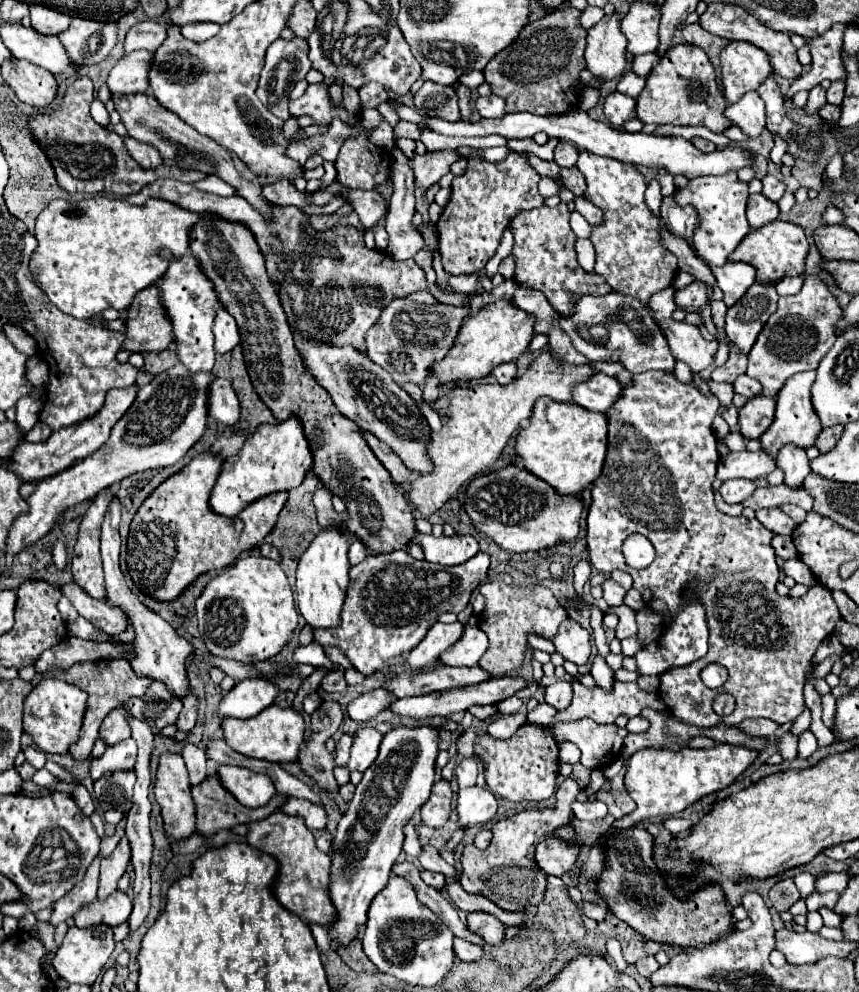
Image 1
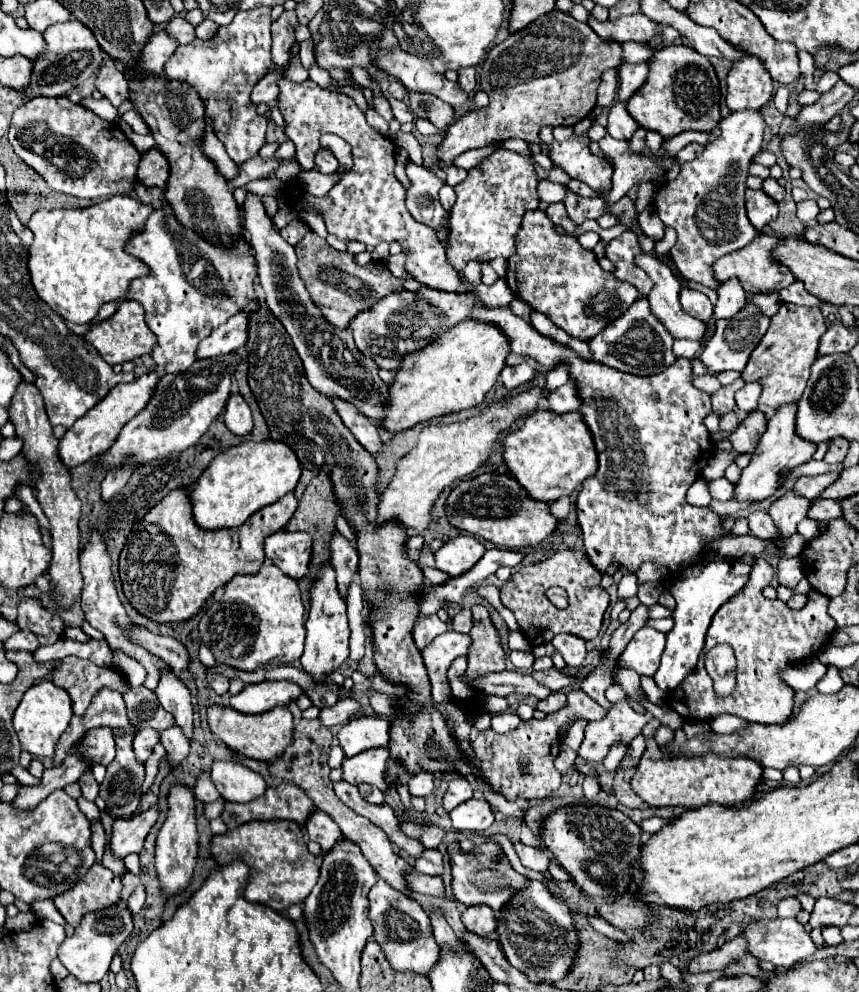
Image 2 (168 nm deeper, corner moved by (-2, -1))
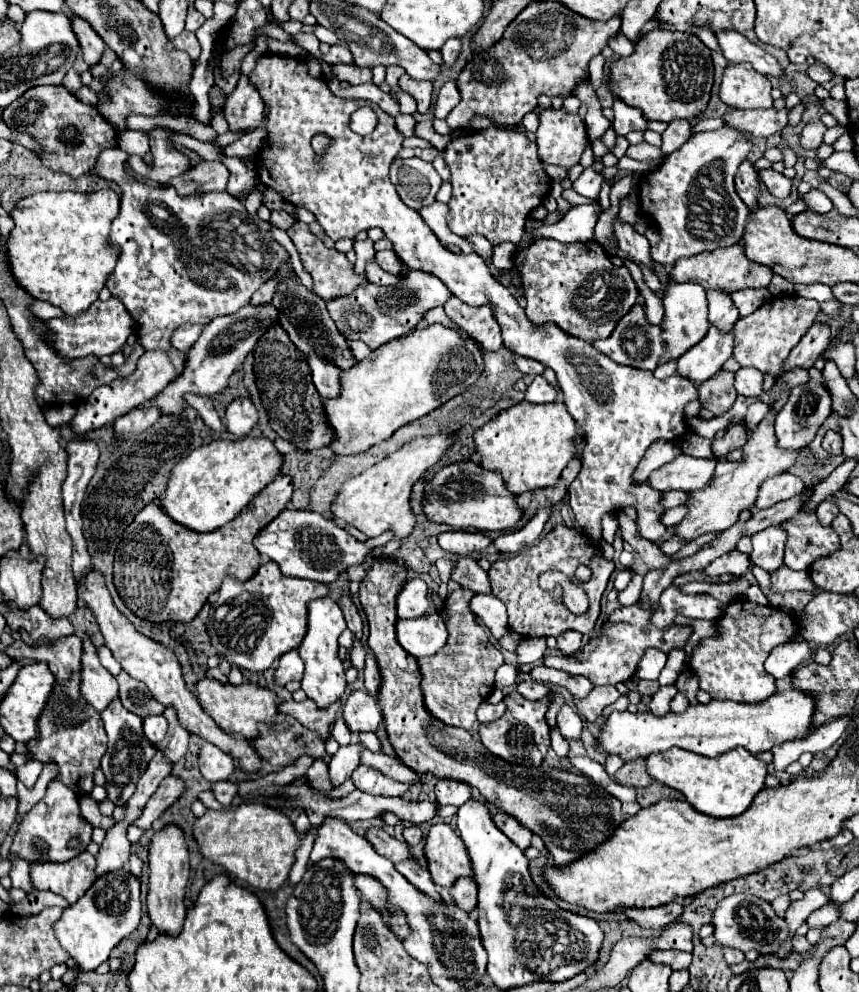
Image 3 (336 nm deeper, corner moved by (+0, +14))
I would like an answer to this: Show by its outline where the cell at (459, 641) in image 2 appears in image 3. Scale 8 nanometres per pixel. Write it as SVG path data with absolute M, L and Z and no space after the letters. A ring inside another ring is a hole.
M428 613L426 617L416 619L398 619L396 621L396 639L406 653L412 657L434 655L446 645L448 631L444 619L438 613Z

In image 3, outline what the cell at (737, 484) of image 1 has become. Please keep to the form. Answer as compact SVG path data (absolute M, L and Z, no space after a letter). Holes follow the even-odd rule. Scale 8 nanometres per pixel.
M678 455L670 463L662 465L660 469L652 471L648 477L648 485L658 489L660 493L666 491L696 491L702 489L714 473L716 461L712 459L696 459L688 455Z

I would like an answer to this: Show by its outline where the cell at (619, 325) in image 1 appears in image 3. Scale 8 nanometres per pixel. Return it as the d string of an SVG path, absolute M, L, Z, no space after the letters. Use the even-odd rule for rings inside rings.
M636 303L630 309L630 313L626 317L622 317L622 321L616 325L614 333L608 339L596 341L594 347L598 351L602 351L604 355L608 355L618 365L636 367L636 369L644 369L644 371L654 371L658 367L658 357L664 353L664 343L662 343L660 333L662 333L662 329L658 325L652 327L652 325L646 323L646 311L640 303Z

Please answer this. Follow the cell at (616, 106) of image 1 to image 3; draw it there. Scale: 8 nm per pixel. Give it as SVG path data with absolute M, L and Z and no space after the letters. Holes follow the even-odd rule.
M614 101L614 131L618 135L626 135L630 131L646 131L648 121L642 117L640 109L634 109L622 101Z

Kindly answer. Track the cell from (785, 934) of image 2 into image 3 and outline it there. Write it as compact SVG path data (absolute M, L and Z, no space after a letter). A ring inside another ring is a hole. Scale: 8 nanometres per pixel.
M744 893L722 899L712 915L712 925L714 925L712 935L716 939L716 945L740 949L742 953L750 949L756 949L758 953L776 953L778 945L788 937L788 923L772 911L770 903Z

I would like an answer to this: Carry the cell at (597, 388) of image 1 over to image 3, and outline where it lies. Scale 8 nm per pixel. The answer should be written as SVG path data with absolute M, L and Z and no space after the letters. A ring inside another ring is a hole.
M534 377L532 385L526 389L526 401L528 403L534 403L534 405L542 405L542 403L552 403L556 401L558 397L558 391L548 385L548 381L544 377Z

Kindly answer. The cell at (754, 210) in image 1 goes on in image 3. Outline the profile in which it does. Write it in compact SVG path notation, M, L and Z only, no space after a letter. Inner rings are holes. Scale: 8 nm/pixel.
M748 159L742 161L742 165L738 167L734 185L736 185L738 197L746 203L746 207L754 209L754 205L758 205L756 199L758 199L758 193L760 193L760 181L758 181L756 169L752 167L752 163Z

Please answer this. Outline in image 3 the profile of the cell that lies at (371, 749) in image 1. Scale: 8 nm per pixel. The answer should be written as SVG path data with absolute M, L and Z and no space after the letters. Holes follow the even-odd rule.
M352 743L352 745L340 747L338 753L332 757L332 761L328 763L328 769L330 769L330 783L334 787L338 787L346 779L350 779L354 769L360 765L360 751L362 749L364 749L364 745Z

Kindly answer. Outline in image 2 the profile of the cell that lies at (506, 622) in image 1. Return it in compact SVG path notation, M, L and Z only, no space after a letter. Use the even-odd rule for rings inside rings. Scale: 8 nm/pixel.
M472 606L474 626L470 630L472 648L468 652L468 676L480 676L488 672L500 672L506 668L506 650L502 648L500 632L490 620L486 606Z

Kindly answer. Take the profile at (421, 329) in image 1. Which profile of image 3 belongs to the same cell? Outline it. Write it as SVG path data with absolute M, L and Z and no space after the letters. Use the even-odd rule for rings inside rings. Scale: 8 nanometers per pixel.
M408 271L402 277L402 281L394 287L364 283L364 285L358 285L354 293L328 301L326 309L330 309L332 321L336 323L338 331L346 339L364 341L374 351L386 341L392 341L404 333L410 333L422 321L422 313L426 313L432 307L442 307L450 297L452 297L450 289L446 289L446 285L432 273Z

